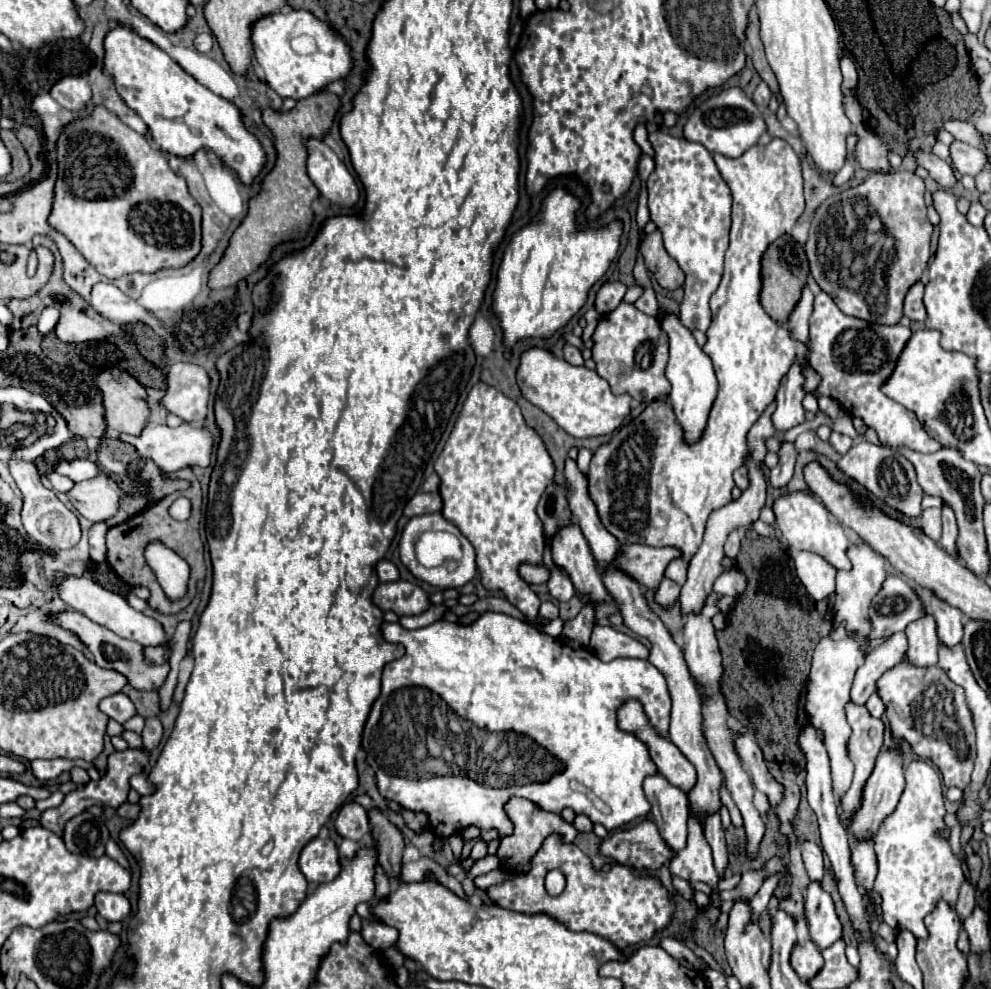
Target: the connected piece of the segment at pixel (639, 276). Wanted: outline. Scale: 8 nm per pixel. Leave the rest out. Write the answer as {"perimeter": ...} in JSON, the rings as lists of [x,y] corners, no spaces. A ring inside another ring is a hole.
{"perimeter":[[[638,248],[638,256],[636,256],[636,264],[634,264],[634,280],[636,284],[640,286],[650,286],[650,278],[648,278],[648,270],[646,270],[646,264],[644,264],[644,258],[640,254],[640,248]]]}

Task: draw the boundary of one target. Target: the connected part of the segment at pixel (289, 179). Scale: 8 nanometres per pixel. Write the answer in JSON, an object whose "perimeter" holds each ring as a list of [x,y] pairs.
{"perimeter":[[[320,92],[316,96],[308,96],[304,100],[298,100],[296,108],[290,112],[262,112],[264,124],[272,130],[276,136],[276,150],[278,160],[274,170],[266,176],[262,192],[250,200],[248,216],[238,226],[234,236],[230,238],[230,244],[226,248],[226,254],[222,262],[210,272],[210,284],[212,288],[228,288],[234,286],[238,280],[244,280],[252,272],[264,264],[272,250],[282,244],[284,240],[294,240],[304,236],[314,220],[312,202],[320,196],[318,188],[312,184],[306,172],[306,140],[318,138],[322,140],[328,130],[332,128],[334,116],[340,108],[340,98],[332,92]]]}

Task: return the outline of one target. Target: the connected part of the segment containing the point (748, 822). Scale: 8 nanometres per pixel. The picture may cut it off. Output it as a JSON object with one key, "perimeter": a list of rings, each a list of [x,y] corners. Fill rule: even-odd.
{"perimeter":[[[712,594],[708,596],[706,600],[706,606],[702,608],[702,612],[698,616],[686,616],[686,622],[684,622],[684,656],[686,656],[686,664],[688,664],[688,670],[690,670],[690,676],[692,680],[696,682],[698,686],[698,692],[702,696],[702,734],[706,738],[706,744],[724,776],[724,784],[732,796],[732,800],[736,802],[742,818],[744,818],[744,832],[746,832],[746,856],[750,860],[754,860],[758,856],[758,850],[760,850],[760,842],[764,838],[764,822],[760,818],[760,812],[756,810],[752,798],[754,798],[754,784],[752,784],[752,778],[750,774],[742,768],[742,762],[740,762],[740,756],[734,748],[734,732],[730,730],[728,726],[728,718],[730,718],[730,712],[726,708],[726,700],[724,700],[724,694],[722,694],[722,688],[720,688],[720,678],[722,678],[722,656],[720,656],[720,650],[718,650],[718,644],[716,644],[716,634],[714,634],[714,626],[712,626],[712,616],[718,612],[716,608],[716,600],[718,596]]]}

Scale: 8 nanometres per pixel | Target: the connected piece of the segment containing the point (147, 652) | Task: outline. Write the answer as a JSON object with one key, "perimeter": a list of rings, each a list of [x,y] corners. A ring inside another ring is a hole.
{"perimeter":[[[144,648],[144,656],[146,656],[148,662],[156,662],[156,664],[160,664],[160,662],[168,660],[170,650],[164,652],[164,648]]]}

